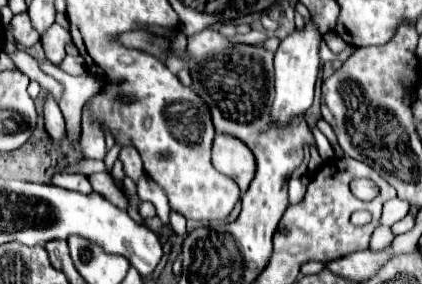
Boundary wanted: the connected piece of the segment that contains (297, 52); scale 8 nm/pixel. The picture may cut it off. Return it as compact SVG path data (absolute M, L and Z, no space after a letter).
M313 17L305 21L303 29L295 29L287 35L275 53L275 103L273 121L277 125L287 125L293 117L305 113L313 103L313 89L319 73L319 47L321 33L313 23Z

